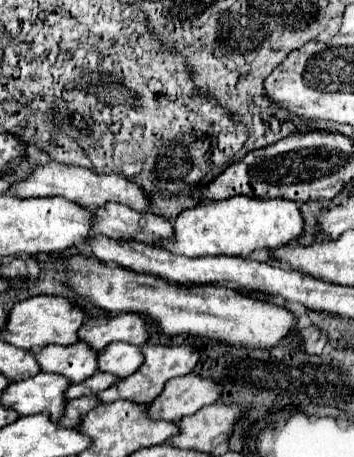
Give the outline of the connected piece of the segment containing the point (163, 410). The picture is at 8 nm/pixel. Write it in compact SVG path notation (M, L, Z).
M186 374L172 378L164 392L150 402L150 416L156 420L178 422L184 416L198 412L202 406L218 402L222 396L222 386L210 378L198 374Z

